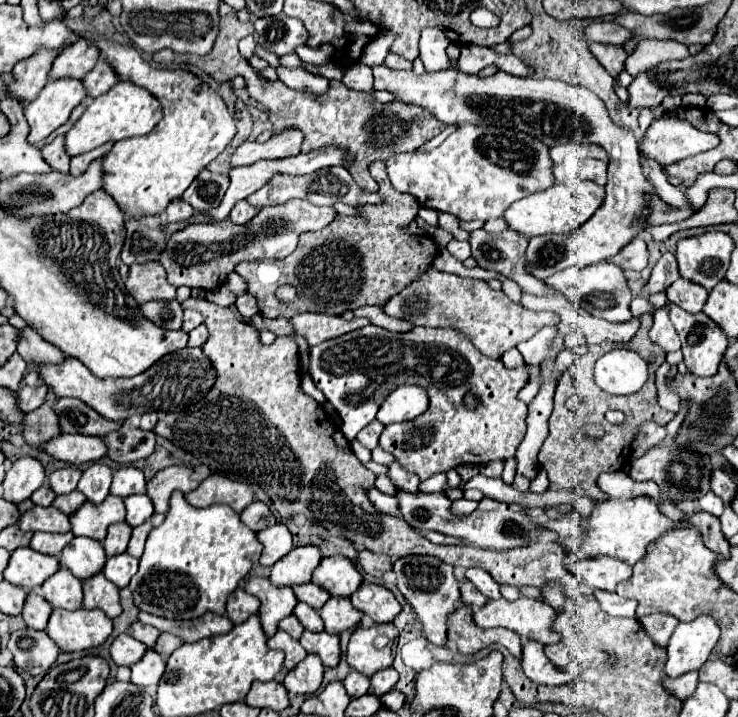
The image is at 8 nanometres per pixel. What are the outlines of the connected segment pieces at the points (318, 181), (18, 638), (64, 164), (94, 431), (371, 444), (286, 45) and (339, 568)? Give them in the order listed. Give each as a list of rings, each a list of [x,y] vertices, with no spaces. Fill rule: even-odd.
[[[332,166],[332,168],[320,168],[316,170],[314,174],[304,174],[304,176],[290,176],[290,174],[274,174],[262,188],[258,188],[254,194],[250,194],[246,200],[248,204],[252,204],[254,208],[262,210],[266,206],[274,206],[274,204],[284,204],[286,200],[290,198],[302,198],[302,200],[308,200],[312,204],[318,204],[318,206],[332,206],[334,202],[344,202],[344,204],[350,204],[350,206],[360,206],[370,202],[380,202],[378,194],[364,194],[360,192],[360,188],[354,184],[350,172],[342,166]]]
[[[32,628],[12,632],[8,650],[14,656],[14,664],[32,676],[46,672],[60,654],[60,648],[46,636],[46,632]]]
[[[56,136],[50,146],[42,146],[42,154],[44,154],[44,160],[54,170],[68,172],[68,168],[70,168],[70,156],[68,156],[66,146],[64,146],[64,136]],[[58,138],[62,138],[62,140],[58,140]]]
[[[58,398],[56,414],[60,418],[62,432],[106,436],[122,426],[120,422],[112,422],[112,420],[102,418],[96,410],[92,410],[82,400],[72,400],[72,398]]]
[[[372,420],[368,426],[364,426],[364,428],[358,432],[356,440],[358,440],[360,444],[364,444],[368,450],[374,450],[374,448],[378,446],[378,438],[380,438],[382,430],[384,430],[384,424],[380,424],[378,420]]]
[[[286,14],[258,18],[254,26],[258,34],[258,44],[278,56],[292,54],[308,40],[308,30],[304,28],[304,24]]]
[[[344,556],[322,558],[312,574],[312,582],[326,588],[332,596],[348,598],[362,584],[362,574]]]

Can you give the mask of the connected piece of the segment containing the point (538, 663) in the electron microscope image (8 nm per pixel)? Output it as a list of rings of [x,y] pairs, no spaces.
[[[528,640],[522,650],[522,668],[524,674],[536,684],[560,686],[568,682],[568,676],[560,668],[556,668],[544,654],[544,644],[536,640]]]

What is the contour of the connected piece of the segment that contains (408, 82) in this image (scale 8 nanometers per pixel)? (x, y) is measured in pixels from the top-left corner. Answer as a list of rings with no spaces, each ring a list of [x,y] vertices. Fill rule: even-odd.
[[[450,60],[450,66],[446,70],[426,72],[422,76],[416,76],[412,70],[392,70],[384,64],[372,66],[372,72],[376,90],[392,92],[400,102],[416,104],[430,110],[446,126],[504,126],[526,132],[544,142],[546,146],[556,146],[564,144],[564,140],[572,140],[600,144],[608,152],[610,170],[606,196],[594,216],[584,222],[576,232],[536,236],[530,240],[526,252],[528,268],[542,280],[570,266],[584,268],[602,260],[610,260],[644,228],[678,222],[682,220],[680,212],[686,212],[670,206],[656,194],[654,184],[644,176],[640,146],[634,134],[626,128],[616,126],[610,120],[604,102],[586,88],[578,88],[550,78],[518,78],[502,70],[492,76],[480,78],[478,74],[462,72],[456,60]]]

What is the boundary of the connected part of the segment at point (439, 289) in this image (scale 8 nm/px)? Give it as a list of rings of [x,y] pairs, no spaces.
[[[430,266],[420,280],[412,282],[400,294],[392,297],[383,310],[389,316],[408,320],[416,326],[452,326],[464,338],[472,340],[472,344],[484,356],[494,360],[500,360],[506,350],[516,348],[520,342],[532,338],[540,328],[560,322],[554,312],[534,312],[522,304],[512,302],[502,290],[492,290],[486,280],[462,278],[456,274],[440,272],[434,266]]]

